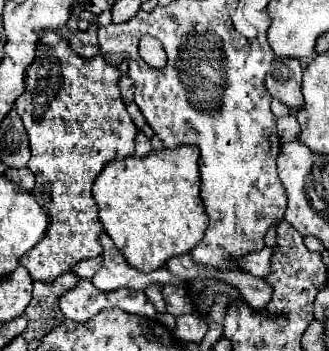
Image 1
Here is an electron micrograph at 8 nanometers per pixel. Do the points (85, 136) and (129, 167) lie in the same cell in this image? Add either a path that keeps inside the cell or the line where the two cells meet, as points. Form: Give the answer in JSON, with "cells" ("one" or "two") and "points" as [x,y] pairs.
{"cells":"two","points":[[106,234],[103,224],[99,221],[98,207],[92,196],[93,183],[109,161],[134,154]]}

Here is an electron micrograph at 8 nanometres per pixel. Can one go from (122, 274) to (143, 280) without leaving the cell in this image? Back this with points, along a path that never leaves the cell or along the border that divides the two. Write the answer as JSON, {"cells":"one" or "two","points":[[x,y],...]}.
{"cells":"one","points":[[133,273]]}

